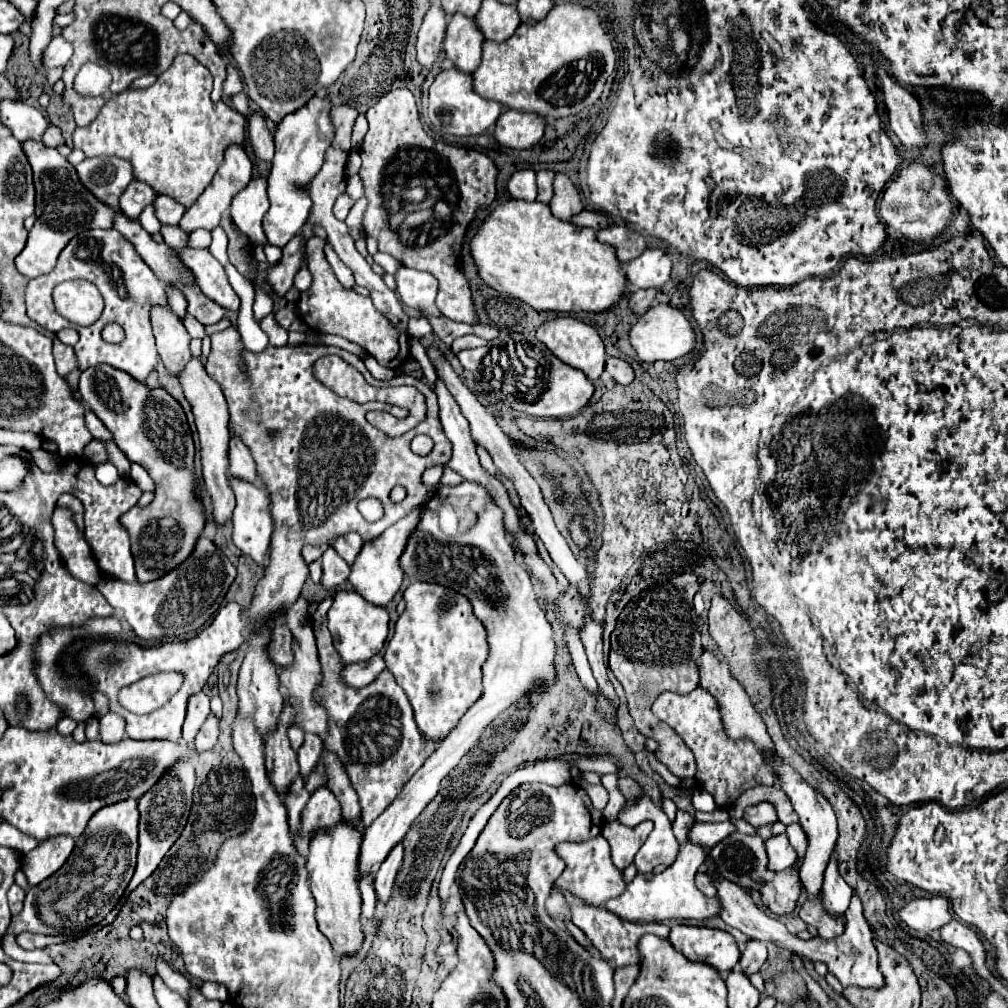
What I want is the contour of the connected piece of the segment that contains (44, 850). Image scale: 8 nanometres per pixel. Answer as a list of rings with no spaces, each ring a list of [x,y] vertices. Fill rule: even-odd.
[[[53,836],[41,842],[33,852],[27,852],[21,858],[21,870],[25,872],[27,882],[31,886],[37,886],[53,872],[57,872],[69,858],[73,846],[75,840],[71,836]]]

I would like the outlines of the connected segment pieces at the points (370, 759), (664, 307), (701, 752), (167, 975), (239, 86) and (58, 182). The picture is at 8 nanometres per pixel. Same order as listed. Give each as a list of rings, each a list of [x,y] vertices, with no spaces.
[[[325,624],[315,630],[315,638],[323,676],[321,684],[315,690],[315,696],[329,716],[323,750],[339,756],[359,796],[361,820],[363,824],[371,824],[383,812],[383,808],[393,802],[393,798],[401,792],[403,784],[417,772],[417,768],[421,768],[427,756],[437,748],[437,742],[425,740],[423,732],[415,724],[413,708],[405,692],[397,686],[389,670],[383,670],[369,686],[353,690],[339,678],[343,664],[337,652],[333,652],[333,640]]]
[[[655,304],[651,306],[637,324],[629,330],[629,342],[635,348],[639,360],[643,362],[657,362],[657,360],[675,360],[685,356],[695,346],[695,332],[689,324],[689,320],[683,316],[681,310],[669,306],[669,304]]]
[[[697,686],[689,694],[663,692],[653,702],[653,712],[657,718],[667,722],[691,748],[697,760],[697,784],[707,790],[719,808],[729,806],[739,798],[741,792],[753,788],[757,784],[773,786],[773,774],[769,764],[761,758],[757,748],[753,748],[751,740],[731,740],[723,732],[721,714],[715,704],[715,698],[701,686]]]
[[[159,956],[157,958],[157,974],[161,976],[161,980],[177,994],[181,994],[181,998],[189,1004],[189,990],[191,990],[191,980],[181,974],[181,972],[175,972],[171,966],[167,966],[167,962]]]
[[[227,66],[227,78],[223,82],[223,98],[229,98],[237,92],[243,90],[243,82],[241,82],[241,76],[239,76],[239,70],[235,66]]]
[[[25,140],[23,152],[33,170],[33,184],[37,194],[35,196],[37,220],[29,232],[23,252],[15,258],[15,266],[23,276],[37,278],[49,274],[55,268],[59,252],[77,232],[85,232],[89,228],[111,228],[113,210],[97,202],[97,198],[85,190],[85,186],[77,180],[75,168],[55,148],[47,148],[39,140]]]

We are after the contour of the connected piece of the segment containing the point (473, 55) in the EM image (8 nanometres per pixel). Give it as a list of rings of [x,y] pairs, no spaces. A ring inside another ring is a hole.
[[[453,16],[447,24],[443,50],[457,70],[471,74],[481,62],[483,40],[485,38],[481,36],[475,20],[469,20],[467,16]]]

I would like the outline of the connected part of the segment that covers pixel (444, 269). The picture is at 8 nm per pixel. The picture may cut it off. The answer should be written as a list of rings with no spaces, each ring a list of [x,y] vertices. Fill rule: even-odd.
[[[397,88],[387,92],[379,102],[375,102],[367,112],[369,130],[361,146],[361,170],[365,198],[369,200],[363,214],[363,232],[377,238],[379,252],[391,254],[403,266],[415,266],[419,270],[431,272],[439,282],[439,308],[441,314],[455,322],[475,324],[477,314],[473,310],[471,290],[457,266],[457,254],[465,236],[465,228],[475,218],[475,212],[483,206],[489,206],[495,200],[495,178],[497,168],[493,160],[477,150],[465,146],[445,144],[427,136],[419,122],[417,104],[413,94],[407,88]]]

